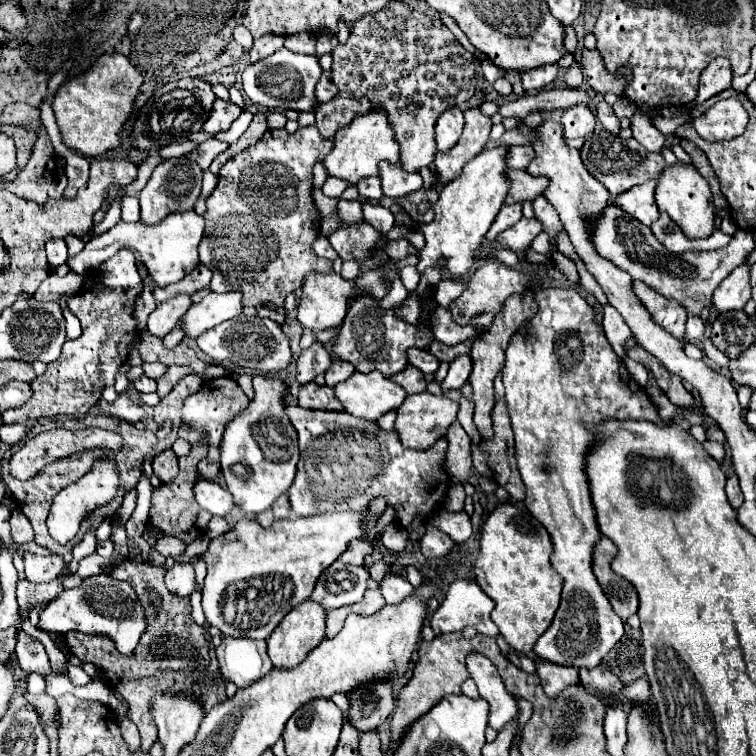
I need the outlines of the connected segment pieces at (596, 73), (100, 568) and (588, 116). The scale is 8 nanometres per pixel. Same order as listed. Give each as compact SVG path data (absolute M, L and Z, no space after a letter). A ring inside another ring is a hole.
M584 50L582 52L582 70L584 70L588 84L600 94L612 92L616 96L622 96L624 88L632 80L632 76L630 76L632 70L628 66L620 68L616 74L608 72L604 66L604 58L600 56L598 50Z
M90 554L90 556L86 556L86 558L80 560L76 574L80 578L88 578L88 576L96 576L96 574L106 572L108 566L110 566L110 562L105 558L100 558L98 554Z
M576 104L564 110L562 114L562 126L564 126L564 136L570 138L580 138L586 136L594 130L596 116L586 104Z

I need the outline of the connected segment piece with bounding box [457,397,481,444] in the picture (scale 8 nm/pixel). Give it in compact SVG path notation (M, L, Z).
M461 397L459 400L459 411L457 414L457 419L464 428L464 430L471 436L472 440L476 444L480 443L481 436L473 422L474 414L474 402Z

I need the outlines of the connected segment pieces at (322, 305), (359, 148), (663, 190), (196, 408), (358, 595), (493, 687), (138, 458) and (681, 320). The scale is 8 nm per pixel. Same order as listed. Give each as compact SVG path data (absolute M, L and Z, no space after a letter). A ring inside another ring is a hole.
M308 272L298 302L298 322L304 330L328 330L340 326L348 296L354 290L354 282L344 280L340 274L330 272Z
M372 110L368 114L358 114L352 124L340 128L334 136L334 150L324 158L326 174L346 180L348 184L356 186L358 180L368 176L378 176L378 162L388 160L396 164L400 156L400 146L394 138L394 130L388 126L384 110Z
M672 164L666 166L666 170L660 174L658 184L656 184L656 204L662 212L666 212L680 228L684 230L686 236L690 238L706 238L714 232L714 204L712 204L712 194L708 182L700 176L696 166L692 164Z
M224 376L224 378L216 378L216 380L206 380L202 384L202 388L192 394L182 408L182 426L178 430L178 436L190 444L196 444L200 438L200 432L208 432L208 456L196 466L198 476L200 478L210 478L214 480L220 472L220 438L222 432L226 428L226 424L248 406L248 398L242 392L242 388L238 386L236 380Z
M336 560L320 574L310 600L322 604L324 610L356 604L364 596L366 580L368 572L364 568Z
M472 654L468 656L466 664L468 664L470 678L478 686L480 698L484 698L490 704L488 726L500 732L510 720L518 718L518 702L504 688L504 682L500 680L496 666L488 658L484 658L482 654Z
M98 410L94 414L92 414L92 424L90 426L108 428L108 430L114 430L114 432L126 432L126 450L114 454L116 468L120 472L118 494L116 494L116 498L108 506L100 508L100 510L104 510L104 514L108 514L110 506L118 506L120 504L126 488L134 488L138 484L138 478L142 474L142 466L144 466L144 458L154 454L154 450L158 452L158 438L156 438L154 432L150 432L150 430L140 432L134 424L128 424L128 422L124 422L120 418L104 416ZM94 414L98 414L98 418L94 418Z
M634 282L634 292L646 306L646 310L652 314L656 324L660 324L666 332L672 336L684 336L686 332L686 312L676 304L676 300L664 300L658 292L652 292L648 284L644 282Z

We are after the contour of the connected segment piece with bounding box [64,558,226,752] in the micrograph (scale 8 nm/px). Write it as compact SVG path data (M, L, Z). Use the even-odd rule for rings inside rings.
M124 558L120 564L114 564L108 570L108 574L112 578L120 580L120 582L132 584L136 596L144 602L144 606L150 608L150 614L146 616L148 628L142 634L142 640L138 642L136 650L130 656L114 656L114 654L118 654L116 646L106 636L92 636L92 634L84 634L84 632L68 632L64 638L66 638L66 644L68 644L70 652L76 654L82 662L96 664L100 674L108 678L110 688L114 692L120 692L124 696L124 700L130 704L128 718L140 728L140 736L142 736L140 750L148 752L150 746L158 738L158 728L156 728L156 724L150 716L150 710L148 710L148 702L150 702L150 696L154 692L158 692L158 690L182 690L182 688L200 692L204 680L210 678L212 672L214 672L214 676L216 676L214 686L208 686L208 690L202 692L204 708L210 710L212 706L226 700L224 680L222 680L222 674L218 670L218 662L216 662L216 656L214 656L214 646L210 642L210 632L206 628L198 626L192 620L192 616L190 616L190 612L192 612L190 598L178 598L178 596L168 592L166 584L164 584L164 574L166 574L164 566L152 566L150 562L134 562L130 558ZM142 582L150 582L152 586L158 588L158 592L162 596L162 608L160 608L158 614L154 614L148 598L144 596ZM160 654L170 654L170 656L164 658Z

